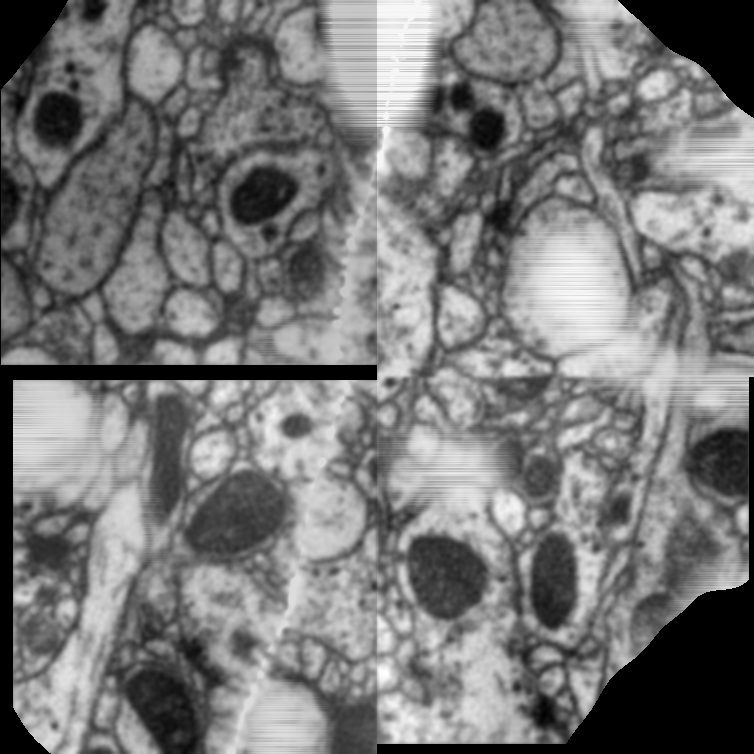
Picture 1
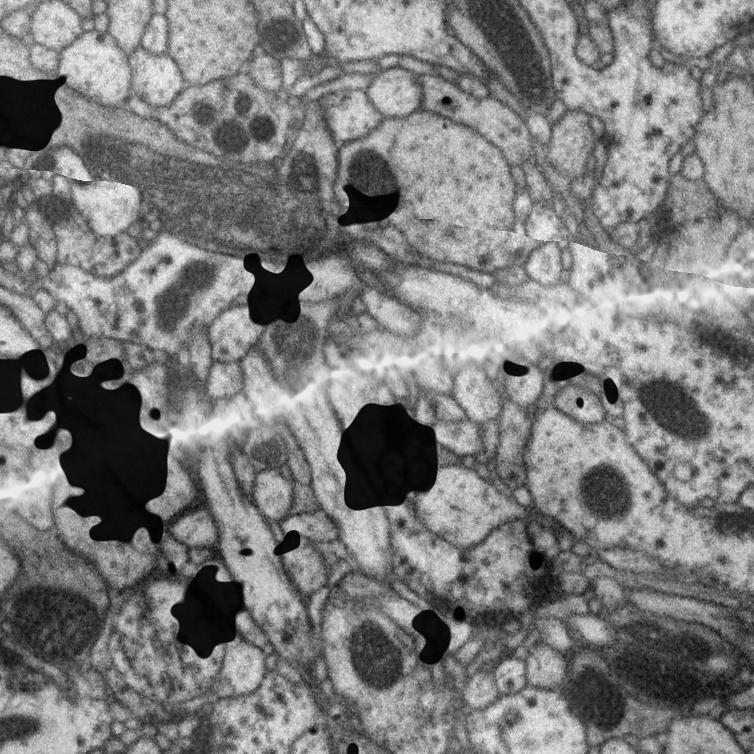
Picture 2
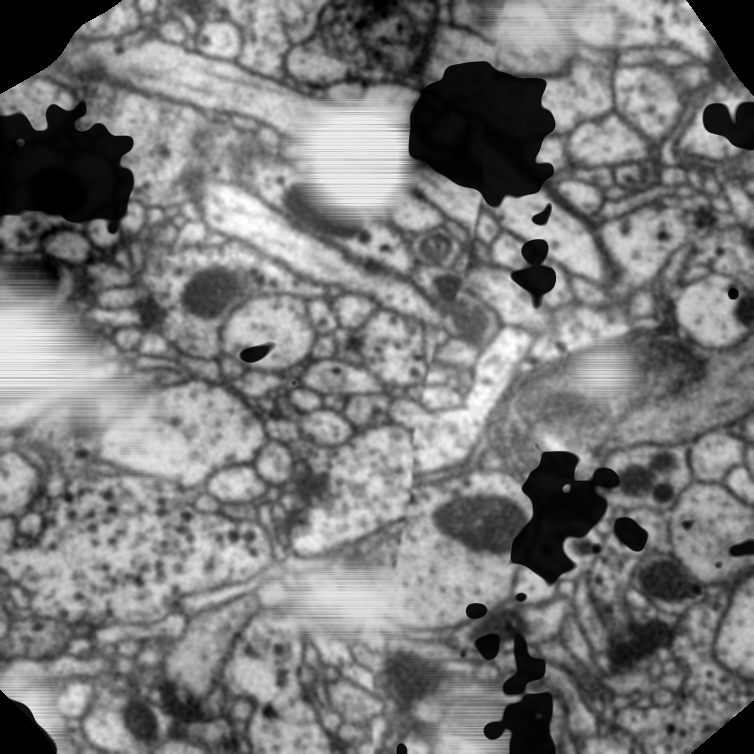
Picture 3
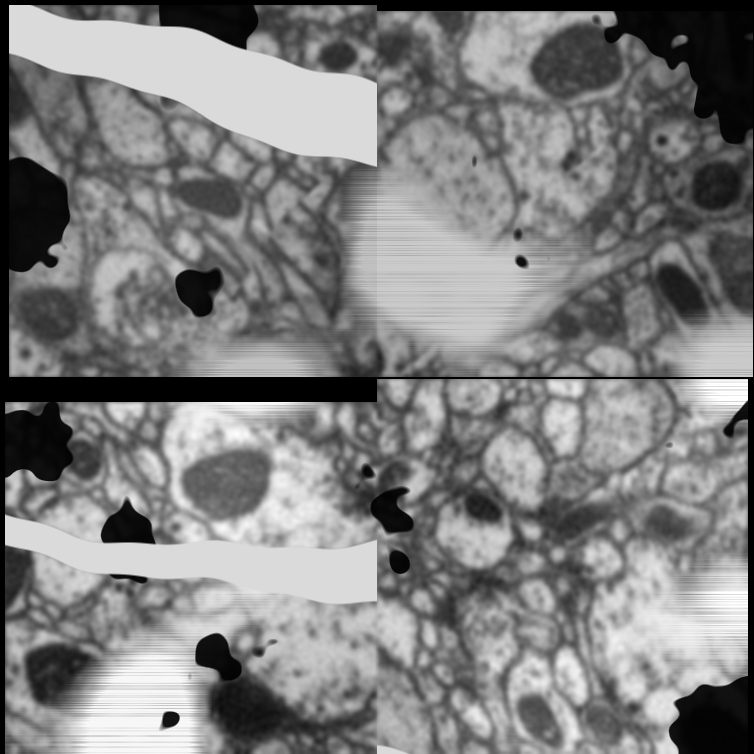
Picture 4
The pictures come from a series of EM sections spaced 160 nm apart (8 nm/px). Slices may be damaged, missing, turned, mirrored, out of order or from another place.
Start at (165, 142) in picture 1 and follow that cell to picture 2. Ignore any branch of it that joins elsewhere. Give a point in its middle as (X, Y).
(25, 310)

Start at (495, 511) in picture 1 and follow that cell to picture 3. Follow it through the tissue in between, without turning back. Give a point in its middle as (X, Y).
(239, 483)

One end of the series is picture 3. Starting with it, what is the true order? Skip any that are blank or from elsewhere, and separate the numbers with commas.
3, 2, 1, 4

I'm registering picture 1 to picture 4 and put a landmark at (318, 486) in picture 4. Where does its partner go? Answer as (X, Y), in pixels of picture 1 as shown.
(512, 645)

